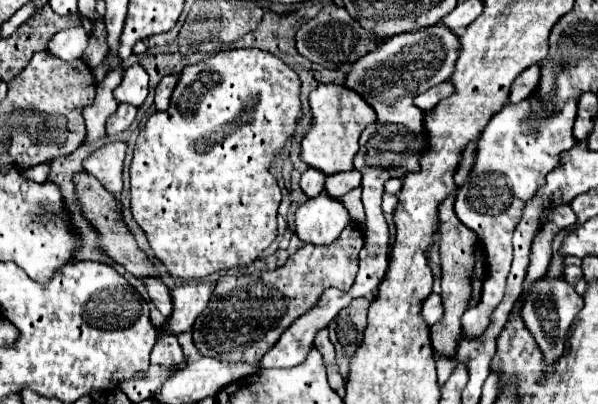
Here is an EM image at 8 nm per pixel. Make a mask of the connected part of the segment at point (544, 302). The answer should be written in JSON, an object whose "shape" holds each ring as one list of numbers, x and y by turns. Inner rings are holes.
{"shape":[[538,279,532,289,526,295,524,307,522,307,522,321,536,339,542,355,544,355,544,377,550,377,554,373,554,365,558,359,564,355,566,341,568,341,568,331,574,321,574,317,582,309,582,297,574,291,572,285,568,285,564,279,558,281,548,281,548,279]]}

